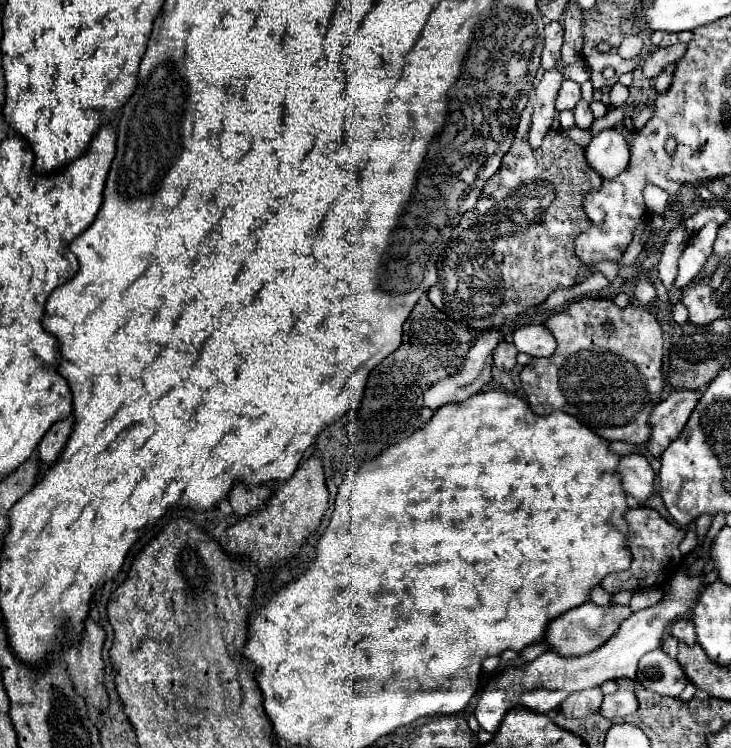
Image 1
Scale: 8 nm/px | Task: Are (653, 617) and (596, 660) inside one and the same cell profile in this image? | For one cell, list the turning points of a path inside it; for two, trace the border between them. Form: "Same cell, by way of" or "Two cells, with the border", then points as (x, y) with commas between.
Same cell, by way of (627, 638)

